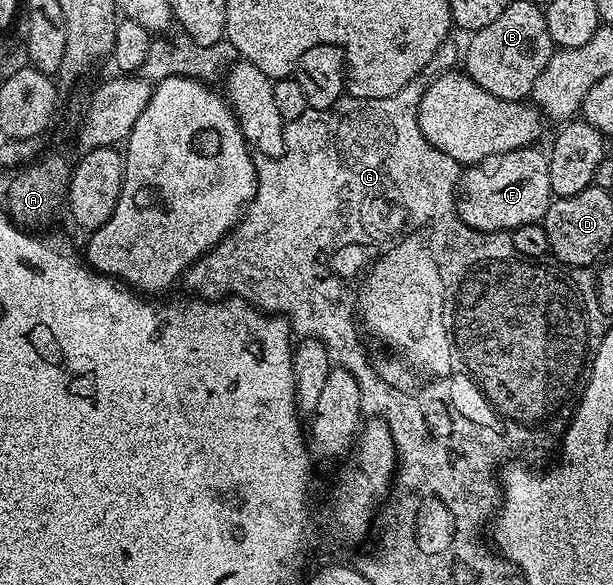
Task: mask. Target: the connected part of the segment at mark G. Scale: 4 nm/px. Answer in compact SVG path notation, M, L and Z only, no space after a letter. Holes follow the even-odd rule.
M416 79L401 87L397 95L385 99L343 95L335 105L325 110L308 108L301 119L286 122L283 126L285 151L274 163L264 164L267 166L259 169L255 198L247 206L239 224L205 256L194 261L185 274L185 282L195 292L192 294L196 298L222 301L232 297L264 313L286 317L287 324L300 338L315 337L325 343L332 362L357 379L361 387L364 414L387 424L397 454L397 472L389 497L391 506L387 514L381 517L381 523L387 526L387 545L395 545L395 541L407 541L407 545L416 542L419 547L426 546L430 535L435 533L435 529L428 529L426 525L443 525L447 533L439 533L439 537L475 537L471 529L475 529L479 521L490 522L498 514L501 508L501 485L498 480L491 481L491 469L497 468L502 461L511 463L516 459L527 459L523 457L531 457L534 453L547 453L554 445L556 448L575 414L571 397L575 397L575 385L579 385L575 355L568 361L555 361L555 341L539 341L539 337L535 337L535 309L519 309L519 281L527 285L527 277L531 277L531 285L535 285L535 271L539 265L534 260L520 258L510 232L482 233L459 218L457 190L461 166L449 159L445 151L437 151L437 147L433 147L425 135L421 135L419 104L424 88L424 82ZM435 257L455 257L455 261L463 261L463 285L459 285L459 281L451 281L451 289L455 289L455 309L459 309L459 345L453 345L453 333L447 333L447 329L435 329L435 325L427 329L427 325L423 325L427 317L439 317L439 313L447 313L447 309L439 309L439 265L435 265ZM371 309L399 309L399 317L403 317L403 321L419 321L419 329L411 325L411 333L399 333L399 329L403 329L403 321L351 321L351 317L359 317L359 313L371 313Z

